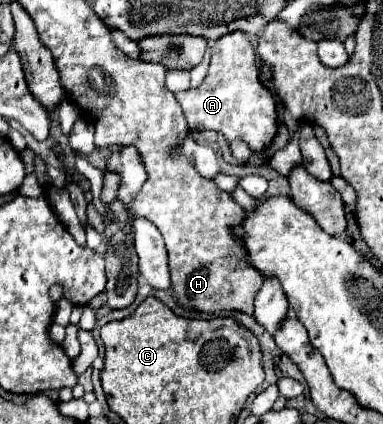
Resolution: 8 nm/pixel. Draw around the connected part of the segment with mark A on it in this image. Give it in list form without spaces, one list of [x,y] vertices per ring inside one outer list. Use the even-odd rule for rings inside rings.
[[[242,32],[222,36],[212,46],[210,72],[196,90],[174,94],[184,110],[190,130],[216,130],[228,142],[244,140],[252,152],[262,152],[270,146],[278,132],[278,114],[272,92],[260,84],[256,68],[256,50],[252,40]]]

